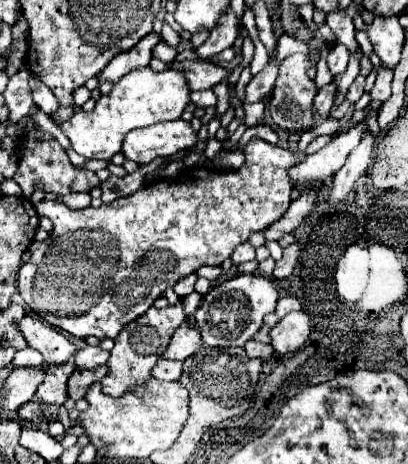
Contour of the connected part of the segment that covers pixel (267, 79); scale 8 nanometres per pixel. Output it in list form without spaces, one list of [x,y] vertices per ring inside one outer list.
[[[272,50],[268,54],[268,64],[260,70],[260,74],[256,74],[250,84],[246,86],[246,100],[250,104],[258,102],[264,98],[264,94],[270,94],[272,92],[272,86],[274,86],[274,80],[276,80],[276,74],[278,74],[278,64],[276,64],[276,50]]]

